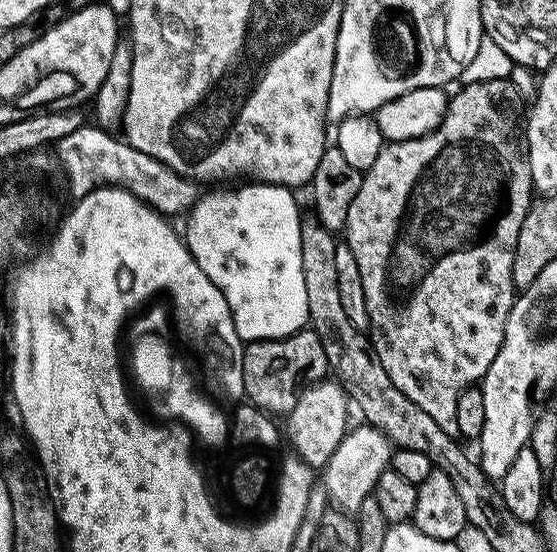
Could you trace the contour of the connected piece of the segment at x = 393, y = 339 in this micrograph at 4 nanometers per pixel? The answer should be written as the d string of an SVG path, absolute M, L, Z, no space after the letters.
M512 78L479 81L478 84L467 84L460 88L461 92L452 96L449 107L445 111L445 119L429 135L419 139L408 139L398 143L389 141L382 147L379 157L375 157L375 165L361 177L361 188L355 193L355 201L351 201L351 209L347 209L347 221L343 232L344 242L349 244L351 253L355 253L355 262L359 264L359 273L363 277L363 297L367 301L367 317L373 351L379 357L383 369L387 369L387 377L402 391L407 398L415 401L439 429L448 435L456 436L457 418L455 405L459 401L459 393L466 387L476 384L491 369L491 361L495 361L495 353L503 345L503 333L507 325L507 317L513 308L515 288L513 285L513 254L517 248L519 229L523 225L523 217L527 217L529 204L534 202L535 192L529 151L525 148L525 137L522 124L517 123L517 111L523 102L523 96L517 90Z

